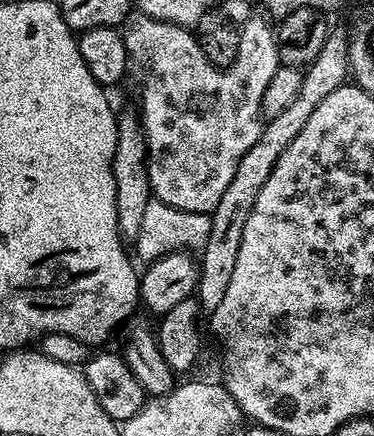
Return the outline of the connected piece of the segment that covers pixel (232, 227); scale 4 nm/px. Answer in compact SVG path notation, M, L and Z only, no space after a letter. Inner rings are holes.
M333 30L329 34L328 40L324 43L316 60L307 64L304 84L298 97L294 97L294 101L290 101L290 105L282 113L278 113L278 117L265 122L264 132L260 134L260 139L246 153L246 157L242 157L242 161L238 163L238 169L234 171L233 180L230 181L230 185L226 185L226 193L222 193L222 201L218 201L218 205L210 212L210 237L206 237L206 245L202 248L200 255L202 259L198 261L200 282L196 284L194 292L195 298L200 300L201 312L216 311L218 305L222 305L222 297L226 297L226 289L230 286L230 277L234 274L234 265L238 262L238 249L242 249L242 229L246 229L246 221L254 209L254 201L258 201L258 193L262 193L262 185L266 185L266 177L270 177L270 173L274 173L274 165L278 165L278 157L282 157L282 153L286 153L290 141L294 141L294 137L298 137L298 133L302 133L306 121L310 121L310 113L314 113L314 109L318 109L318 105L322 105L322 100L325 97L330 97L330 93L334 93L334 89L345 86L350 75L348 66L349 42L349 36L343 35L340 31Z

